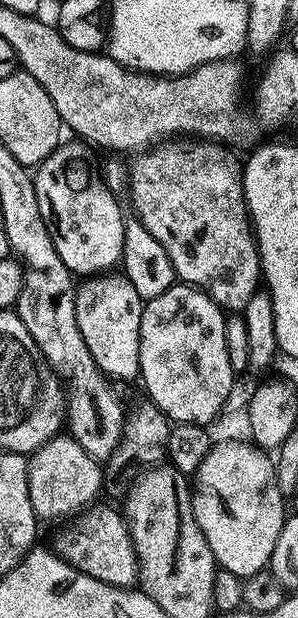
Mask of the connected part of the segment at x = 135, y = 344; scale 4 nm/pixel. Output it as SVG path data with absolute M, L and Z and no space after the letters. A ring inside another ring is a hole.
M99 272L78 283L75 291L75 315L77 328L81 328L81 336L85 336L85 344L93 356L93 360L108 379L131 378L139 374L139 329L145 299L137 296L137 288L129 284L129 280L119 272Z

